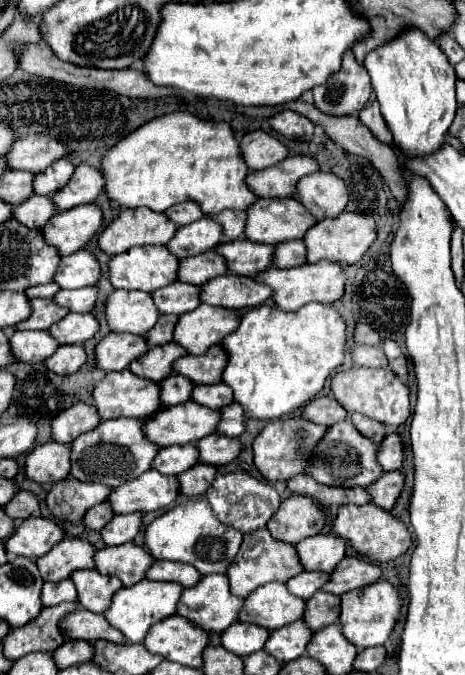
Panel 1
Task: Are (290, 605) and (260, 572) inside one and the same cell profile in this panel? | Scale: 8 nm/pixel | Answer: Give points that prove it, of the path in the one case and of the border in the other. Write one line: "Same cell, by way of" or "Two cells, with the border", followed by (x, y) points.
Two cells, with the border (245, 599), (250, 594), (253, 594), (254, 590), (257, 590), (259, 587), (264, 586), (264, 584), (269, 584), (270, 582), (286, 582)

